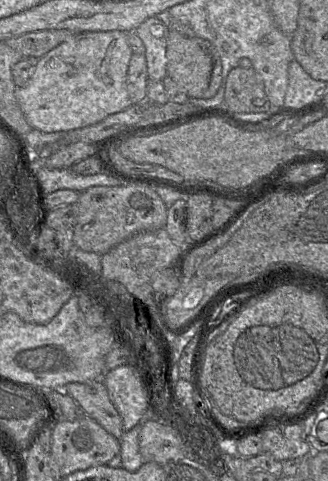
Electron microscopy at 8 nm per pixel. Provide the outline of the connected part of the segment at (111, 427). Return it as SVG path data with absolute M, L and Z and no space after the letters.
M102 379L69 383L64 386L63 391L76 401L86 415L120 440L124 433L123 420L112 403Z

